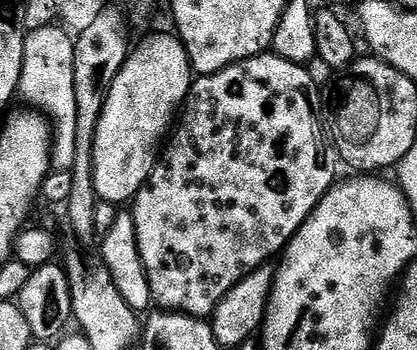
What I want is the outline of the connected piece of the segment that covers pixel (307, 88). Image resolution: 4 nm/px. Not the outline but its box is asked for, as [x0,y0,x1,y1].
[130,54,338,318]

